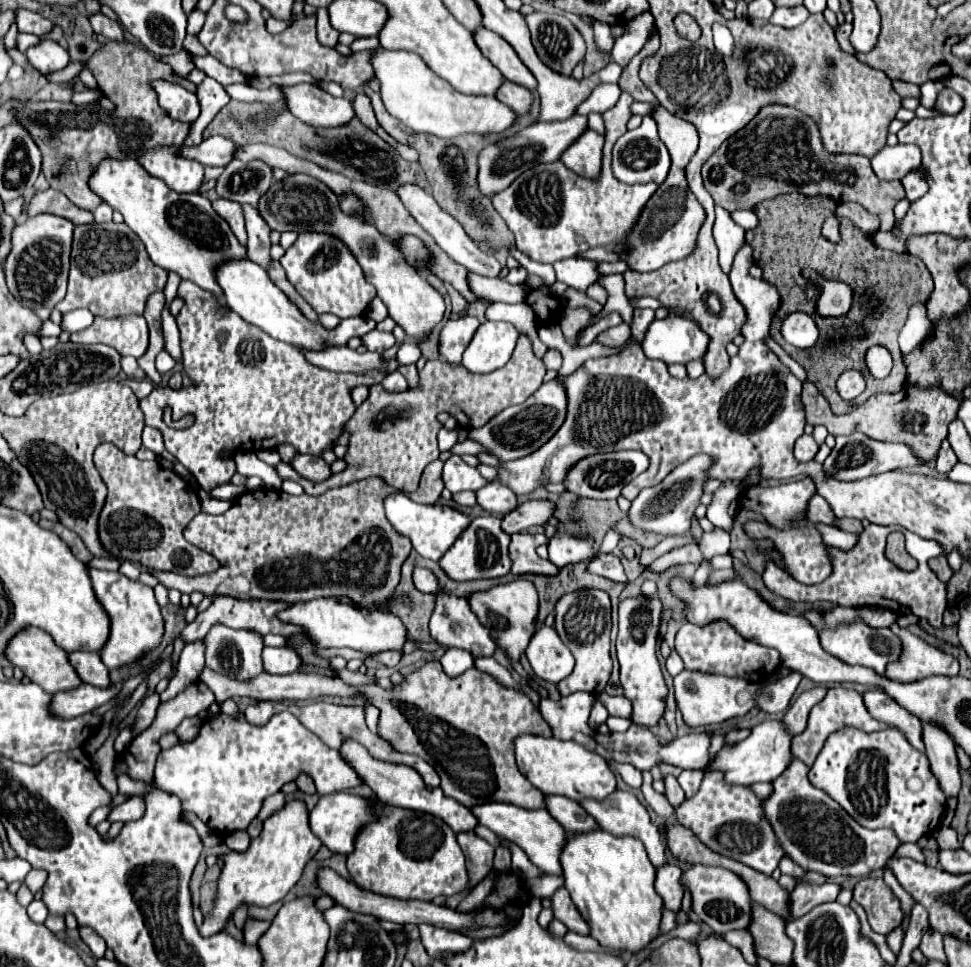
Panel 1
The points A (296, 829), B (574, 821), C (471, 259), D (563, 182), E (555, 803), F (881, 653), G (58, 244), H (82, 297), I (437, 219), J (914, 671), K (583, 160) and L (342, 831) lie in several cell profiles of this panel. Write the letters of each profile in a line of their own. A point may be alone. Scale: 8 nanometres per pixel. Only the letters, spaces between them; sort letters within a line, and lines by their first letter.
A
B E
C I
D
F
G
H
J
K
L

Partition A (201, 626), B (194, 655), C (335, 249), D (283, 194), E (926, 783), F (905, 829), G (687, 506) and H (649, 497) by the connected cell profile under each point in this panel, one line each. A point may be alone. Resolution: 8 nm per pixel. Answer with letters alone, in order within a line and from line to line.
A
B
C
D
E F
G H

